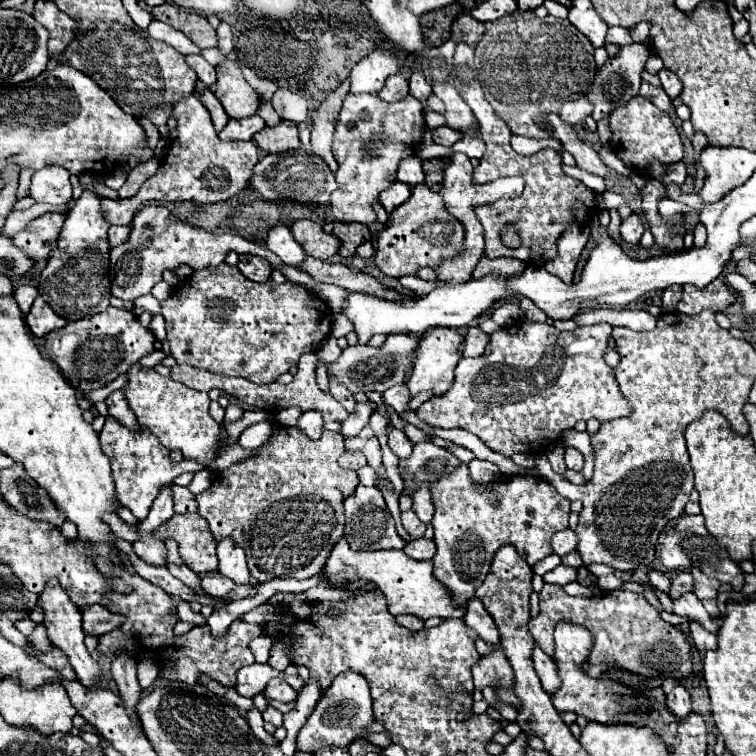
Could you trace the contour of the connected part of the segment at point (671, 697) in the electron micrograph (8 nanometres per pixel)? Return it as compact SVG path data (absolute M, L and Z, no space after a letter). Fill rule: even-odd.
M666 677L666 679L662 681L662 689L664 689L664 693L666 693L668 709L670 709L676 717L684 719L684 717L692 711L692 707L690 707L690 695L688 695L686 687L684 687L680 681L676 681L674 677L672 677L672 679Z

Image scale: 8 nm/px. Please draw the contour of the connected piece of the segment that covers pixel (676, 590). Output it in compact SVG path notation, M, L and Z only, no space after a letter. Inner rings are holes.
M680 573L674 575L672 579L672 589L670 589L670 599L678 599L684 593L692 593L692 573Z

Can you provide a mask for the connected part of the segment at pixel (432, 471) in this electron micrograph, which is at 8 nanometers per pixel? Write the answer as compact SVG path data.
M416 443L414 451L408 459L400 461L400 471L412 471L418 481L440 481L440 477L448 477L460 465L460 459L444 447L434 443Z

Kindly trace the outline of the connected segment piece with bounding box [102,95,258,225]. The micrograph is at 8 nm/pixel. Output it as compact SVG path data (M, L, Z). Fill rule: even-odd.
M194 95L180 97L172 105L172 117L176 119L178 137L170 143L160 169L148 177L134 197L120 201L110 201L106 197L102 199L104 217L112 225L130 225L134 213L146 201L218 203L238 195L248 185L252 169L258 163L258 147L254 141L222 141L212 127L210 113Z

